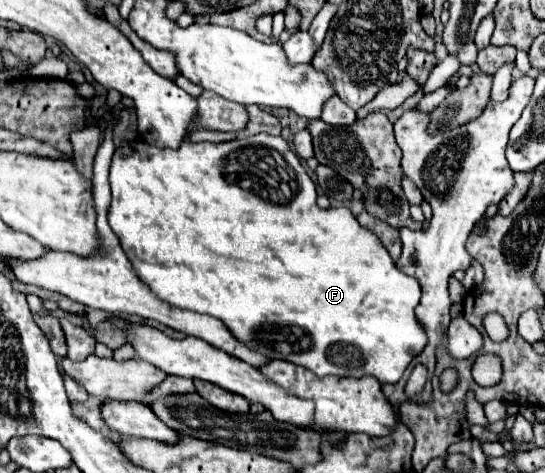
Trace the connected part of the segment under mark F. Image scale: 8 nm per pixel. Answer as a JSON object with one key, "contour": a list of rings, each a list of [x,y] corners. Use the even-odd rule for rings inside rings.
{"contour":[[[256,134],[256,136],[242,136],[238,140],[232,140],[232,142],[222,142],[222,144],[212,144],[212,142],[184,142],[178,150],[172,150],[172,148],[154,148],[146,142],[132,142],[128,146],[122,146],[116,150],[116,162],[112,162],[110,166],[110,186],[112,186],[112,206],[110,206],[110,212],[108,212],[108,222],[110,222],[110,228],[112,232],[118,236],[120,240],[120,246],[122,250],[126,252],[128,260],[132,262],[134,270],[140,274],[140,278],[144,278],[144,282],[148,282],[148,286],[152,286],[152,292],[158,296],[158,298],[164,298],[168,304],[172,306],[180,306],[184,310],[192,310],[192,312],[198,312],[198,314],[208,314],[208,316],[214,316],[214,318],[220,318],[228,330],[232,330],[232,334],[236,334],[236,338],[240,338],[240,342],[244,342],[248,348],[252,350],[260,350],[260,354],[268,354],[272,360],[286,360],[286,362],[292,362],[292,364],[300,364],[308,370],[312,370],[314,374],[318,376],[328,376],[328,374],[334,374],[334,376],[346,376],[346,378],[362,378],[362,376],[374,376],[376,380],[380,380],[382,384],[396,384],[404,370],[408,368],[408,364],[416,358],[416,354],[422,354],[422,350],[426,348],[428,344],[428,336],[422,328],[422,324],[418,322],[416,314],[414,314],[414,308],[418,306],[418,300],[420,300],[420,284],[416,278],[412,276],[406,276],[404,272],[400,272],[396,266],[394,266],[394,260],[390,258],[390,254],[384,250],[382,242],[376,238],[376,234],[372,234],[370,230],[364,230],[358,220],[352,216],[352,212],[348,208],[318,208],[316,204],[316,186],[314,182],[310,180],[310,176],[306,174],[304,166],[300,164],[300,158],[296,156],[296,152],[288,146],[288,142],[282,138],[282,136],[270,136],[270,134]],[[276,332],[280,332],[282,336],[278,336],[278,340],[282,338],[282,342],[272,342],[276,340]]]}

